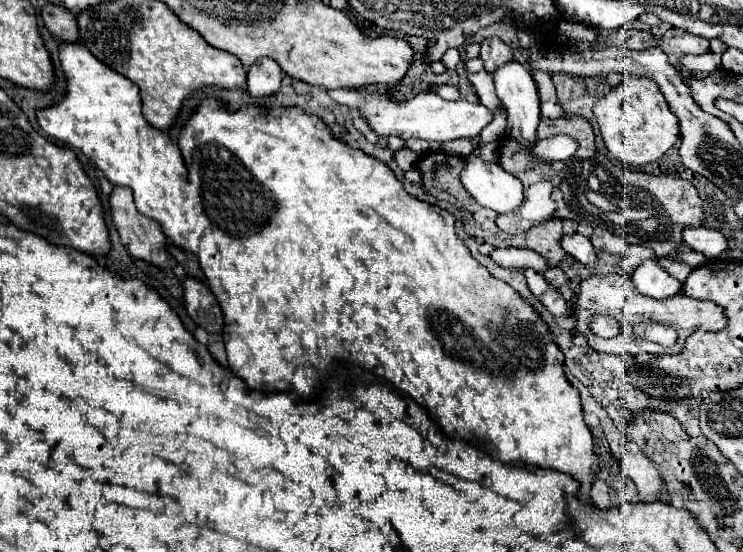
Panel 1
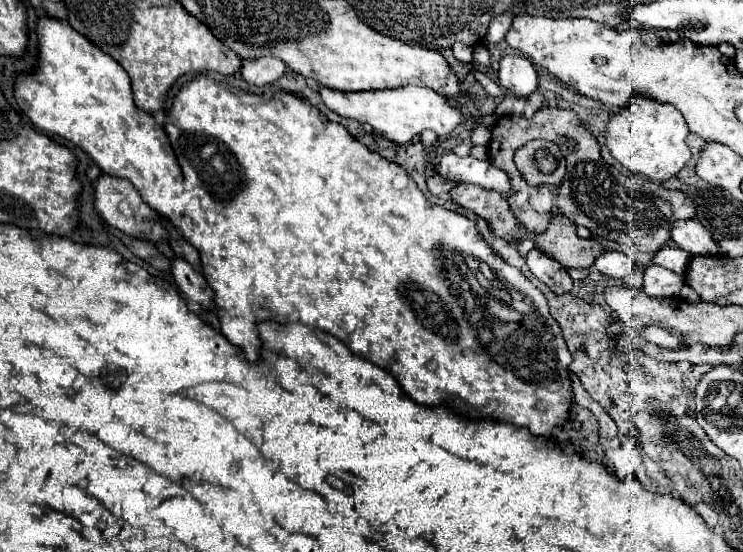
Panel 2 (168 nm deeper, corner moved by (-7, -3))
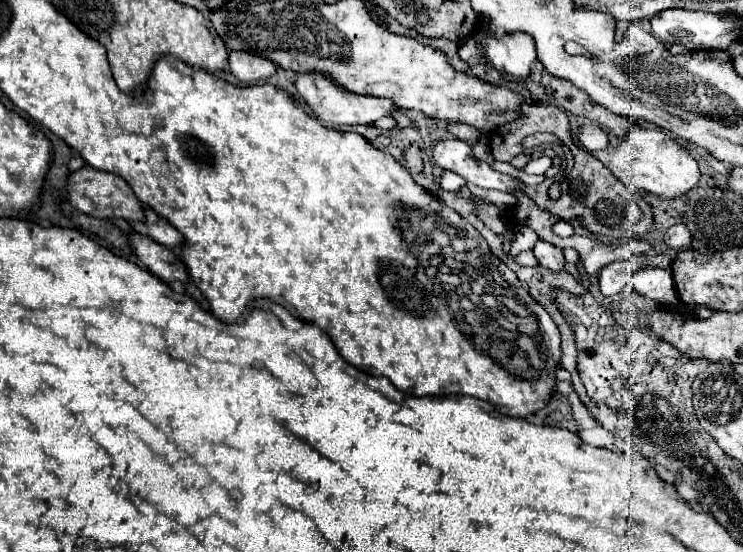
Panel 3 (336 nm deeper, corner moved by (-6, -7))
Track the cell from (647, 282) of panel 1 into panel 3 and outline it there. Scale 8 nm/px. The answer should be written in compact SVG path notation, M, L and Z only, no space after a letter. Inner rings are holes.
M645 265L631 277L629 285L635 287L635 291L639 295L649 297L649 299L657 301L659 305L667 305L667 307L679 305L677 293L673 291L673 277L671 277L669 269Z

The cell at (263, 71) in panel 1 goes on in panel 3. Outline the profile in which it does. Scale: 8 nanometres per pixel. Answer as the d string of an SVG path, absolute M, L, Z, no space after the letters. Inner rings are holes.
M229 51L229 69L245 85L263 83L275 73L275 63L247 51Z

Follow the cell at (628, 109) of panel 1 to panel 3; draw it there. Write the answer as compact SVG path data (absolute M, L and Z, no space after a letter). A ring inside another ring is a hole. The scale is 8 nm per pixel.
M635 125L631 127L627 139L611 153L611 165L615 175L635 191L645 191L661 199L679 199L689 189L693 189L701 177L697 161L683 149L669 133L653 127Z

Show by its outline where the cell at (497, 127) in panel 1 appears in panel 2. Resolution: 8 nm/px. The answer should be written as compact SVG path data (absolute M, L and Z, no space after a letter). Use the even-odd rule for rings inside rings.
M444 153L438 163L438 173L444 179L474 183L482 189L500 193L504 199L512 197L512 185L506 171L494 167L490 161L476 161L472 157L458 157L454 153Z

